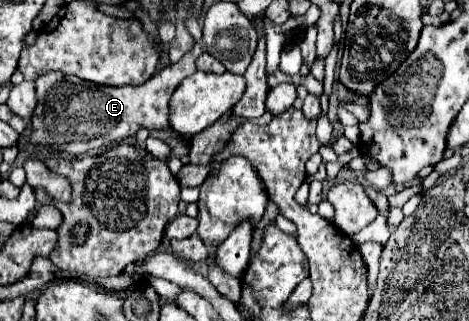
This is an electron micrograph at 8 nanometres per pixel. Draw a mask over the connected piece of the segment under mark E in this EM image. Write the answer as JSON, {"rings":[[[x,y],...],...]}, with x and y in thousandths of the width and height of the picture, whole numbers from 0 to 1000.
{"rings":[[[416,134],[416,146],[403,165],[394,165],[377,196],[348,209],[305,265],[207,265],[168,246],[164,234],[134,234],[130,221],[104,221],[83,234],[83,246],[75,246],[79,333],[66,358],[66,445],[96,452],[113,477],[173,489],[181,477],[215,470],[220,458],[241,458],[245,445],[279,433],[279,408],[284,421],[292,421],[301,402],[313,402],[318,414],[356,408],[373,433],[407,452],[407,427],[365,408],[360,308],[369,283],[382,271],[382,259],[420,221],[416,184],[429,165],[429,140]]]}

